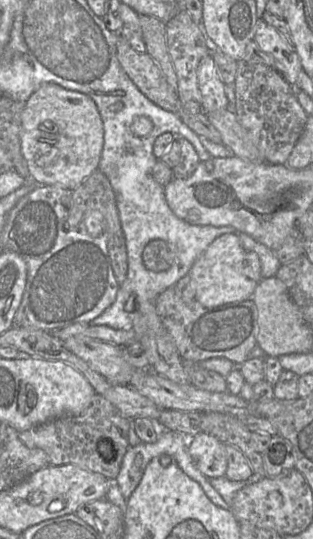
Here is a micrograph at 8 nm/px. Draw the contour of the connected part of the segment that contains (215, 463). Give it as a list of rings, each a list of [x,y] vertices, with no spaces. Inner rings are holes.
[[[200,432],[188,439],[188,451],[195,466],[208,478],[223,477],[227,470],[226,444]]]

